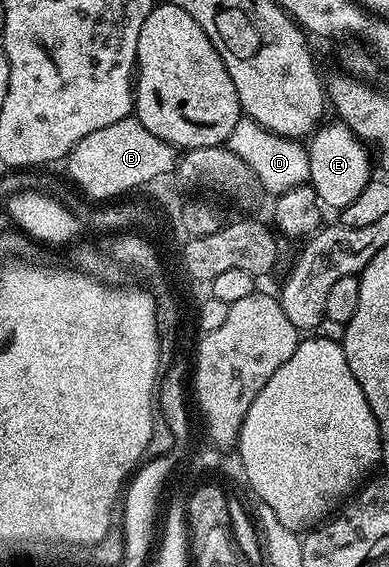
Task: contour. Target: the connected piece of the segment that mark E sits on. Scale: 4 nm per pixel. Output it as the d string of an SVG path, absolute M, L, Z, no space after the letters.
M332 120L330 124L326 122L317 127L316 133L311 135L307 143L307 148L310 160L308 182L323 207L328 206L334 212L344 210L372 180L371 151L344 122Z

